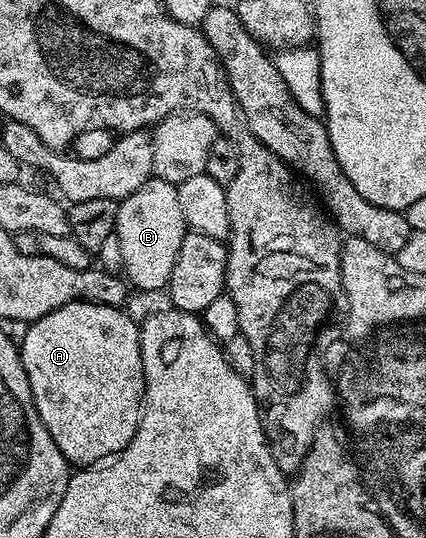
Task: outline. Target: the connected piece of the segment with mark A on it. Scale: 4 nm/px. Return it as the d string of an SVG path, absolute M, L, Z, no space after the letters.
M73 300L71 304L60 306L48 314L44 314L39 320L33 321L30 328L20 339L20 351L22 354L22 365L28 374L28 382L32 390L32 398L48 434L52 434L52 442L64 454L64 458L74 466L94 466L99 462L109 461L117 457L132 442L136 434L138 424L142 421L142 406L146 394L146 379L142 373L142 338L139 325L128 313L122 312L121 307L113 308L107 304L94 304L90 300Z

